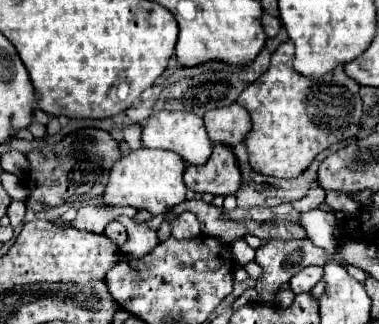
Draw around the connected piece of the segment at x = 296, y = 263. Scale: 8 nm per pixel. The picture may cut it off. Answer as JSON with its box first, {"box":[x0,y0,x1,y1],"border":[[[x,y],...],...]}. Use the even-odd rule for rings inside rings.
{"box":[255,240,327,304],"border":[[[271,240],[255,254],[255,262],[263,270],[255,284],[259,298],[265,304],[273,304],[273,296],[283,282],[289,282],[291,276],[305,266],[325,266],[327,260],[327,252],[313,246],[309,240]]]}

